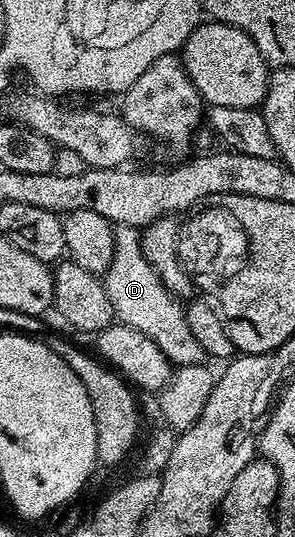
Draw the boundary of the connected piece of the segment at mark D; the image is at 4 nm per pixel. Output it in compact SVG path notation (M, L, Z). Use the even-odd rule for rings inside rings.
M120 225L115 232L114 257L103 275L106 294L114 309L114 318L122 325L133 327L148 335L161 348L174 366L200 364L205 357L203 348L187 324L186 312L176 307L174 296L164 287L163 281L145 259L142 232L128 225Z

